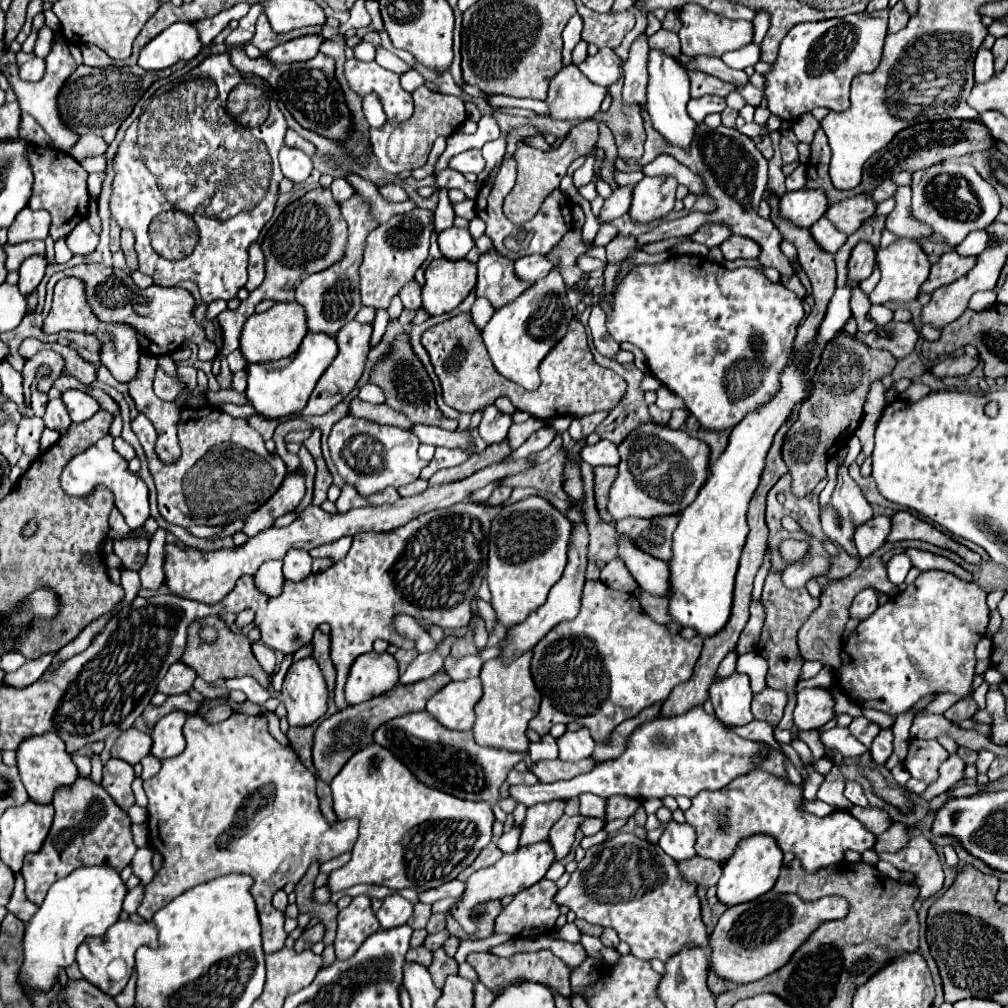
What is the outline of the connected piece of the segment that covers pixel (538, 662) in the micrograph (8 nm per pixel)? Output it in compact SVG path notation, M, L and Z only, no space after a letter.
M586 580L584 590L582 590L582 608L580 608L580 614L578 614L574 620L570 620L570 622L562 622L562 624L554 626L554 628L532 648L530 672L532 672L532 678L534 678L534 684L536 684L538 692L542 694L542 702L540 702L538 714L528 722L528 728L536 730L540 736L544 736L544 734L552 728L552 724L556 724L556 722L564 722L564 724L576 722L576 724L580 724L580 726L590 728L590 732L592 732L594 738L600 738L600 740L608 742L608 740L610 740L610 734L614 732L614 728L616 728L618 724L622 724L624 720L636 716L640 710L652 706L654 702L666 700L676 684L682 684L684 680L690 680L690 678L692 678L694 664L696 664L696 660L698 660L698 656L700 656L700 650L702 650L702 638L700 638L700 636L694 636L694 638L690 638L690 640L684 640L684 638L678 636L678 634L670 634L662 624L656 624L656 622L640 608L640 602L638 602L632 594L612 592L612 588L608 588L608 586L606 586L604 582L600 582L600 580L596 580L596 582L594 582L594 580Z

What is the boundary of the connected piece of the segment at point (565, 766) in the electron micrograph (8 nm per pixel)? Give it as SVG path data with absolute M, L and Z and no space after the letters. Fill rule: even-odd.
M584 758L580 762L564 762L564 760L542 760L532 766L532 772L540 778L540 782L556 782L570 780L582 772L590 772L598 762L592 758Z

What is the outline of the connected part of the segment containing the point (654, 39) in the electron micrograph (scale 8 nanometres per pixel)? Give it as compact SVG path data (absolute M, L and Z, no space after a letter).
M658 30L656 34L652 34L648 38L648 44L650 48L656 48L656 50L662 50L664 54L672 56L678 60L678 56L682 54L680 52L680 40L678 40L678 34L676 32L668 32L668 30Z

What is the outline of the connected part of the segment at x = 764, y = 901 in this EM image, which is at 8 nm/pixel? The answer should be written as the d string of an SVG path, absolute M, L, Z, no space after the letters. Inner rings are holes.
M768 892L748 904L728 908L710 934L710 970L724 980L748 984L782 968L800 944L824 922L848 914L848 902L840 896L826 896L804 902L796 894ZM780 910L780 914L778 914Z

